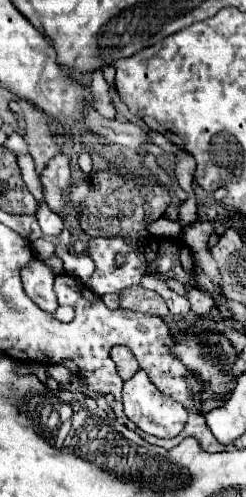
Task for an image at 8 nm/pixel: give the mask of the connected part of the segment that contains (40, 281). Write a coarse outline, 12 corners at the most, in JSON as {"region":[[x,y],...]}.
{"region":[[33,259],[23,271],[25,293],[53,315],[53,271]]}

